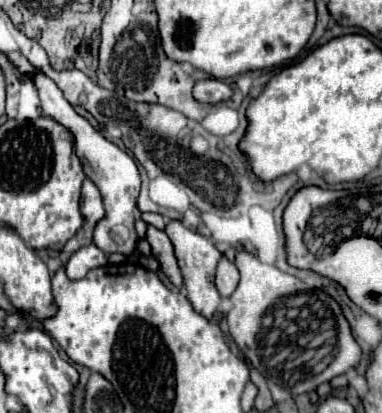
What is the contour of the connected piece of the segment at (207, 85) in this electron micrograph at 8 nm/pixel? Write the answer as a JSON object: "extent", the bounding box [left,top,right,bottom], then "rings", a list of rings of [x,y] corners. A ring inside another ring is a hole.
{"extent":[194,78,234,102],"rings":[[[206,78],[196,82],[194,86],[194,98],[200,102],[222,102],[232,98],[234,88],[224,82],[224,80],[216,80],[216,78]]]}

